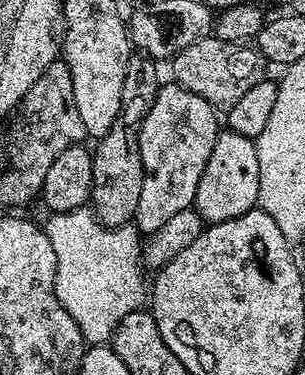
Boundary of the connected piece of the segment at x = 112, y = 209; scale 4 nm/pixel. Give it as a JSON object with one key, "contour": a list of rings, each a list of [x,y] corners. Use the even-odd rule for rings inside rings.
{"contour":[[[132,56],[122,87],[122,104],[120,115],[114,120],[104,138],[95,143],[92,150],[94,180],[92,181],[91,209],[103,226],[115,228],[129,225],[136,217],[138,196],[142,196],[142,156],[140,155],[140,124],[146,112],[160,91],[161,79],[156,79],[157,63],[147,56]]]}

